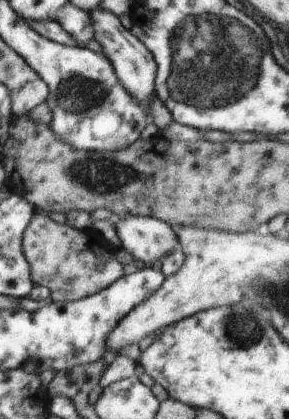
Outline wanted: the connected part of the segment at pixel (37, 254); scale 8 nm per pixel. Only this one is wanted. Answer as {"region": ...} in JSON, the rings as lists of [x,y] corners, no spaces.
{"region":[[[34,206],[32,221],[23,233],[22,247],[30,264],[32,282],[49,287],[50,291],[54,291],[56,285],[60,285],[62,289],[72,289],[74,297],[70,299],[98,293],[124,275],[124,266],[118,262],[116,255],[102,247],[92,232],[79,230],[68,224],[67,214],[64,212],[51,212]]]}

